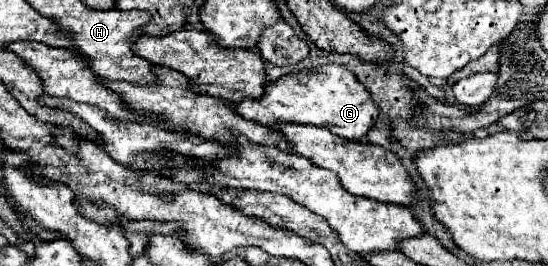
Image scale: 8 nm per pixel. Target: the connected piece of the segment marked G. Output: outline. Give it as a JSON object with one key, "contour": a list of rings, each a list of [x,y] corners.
{"contour":[[[340,64],[320,66],[316,70],[288,74],[276,82],[268,84],[264,98],[260,102],[240,102],[234,106],[236,112],[252,122],[262,126],[272,126],[278,122],[290,124],[312,124],[324,126],[332,134],[348,138],[348,140],[362,140],[368,130],[372,130],[380,110],[372,100],[372,94],[360,84],[360,80]]]}

